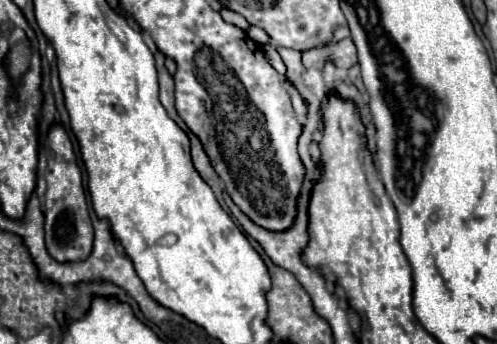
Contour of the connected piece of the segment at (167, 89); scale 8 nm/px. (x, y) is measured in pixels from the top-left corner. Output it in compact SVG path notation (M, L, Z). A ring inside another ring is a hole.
M153 50L155 52L155 60L157 60L157 72L159 72L159 88L161 88L161 104L163 104L163 108L167 110L167 114L187 132L187 126L185 126L185 122L177 116L177 112L175 112L175 106L173 106L173 78L169 76L169 72L165 70L165 66L163 66L163 60L165 60L165 56L159 52L159 50Z

